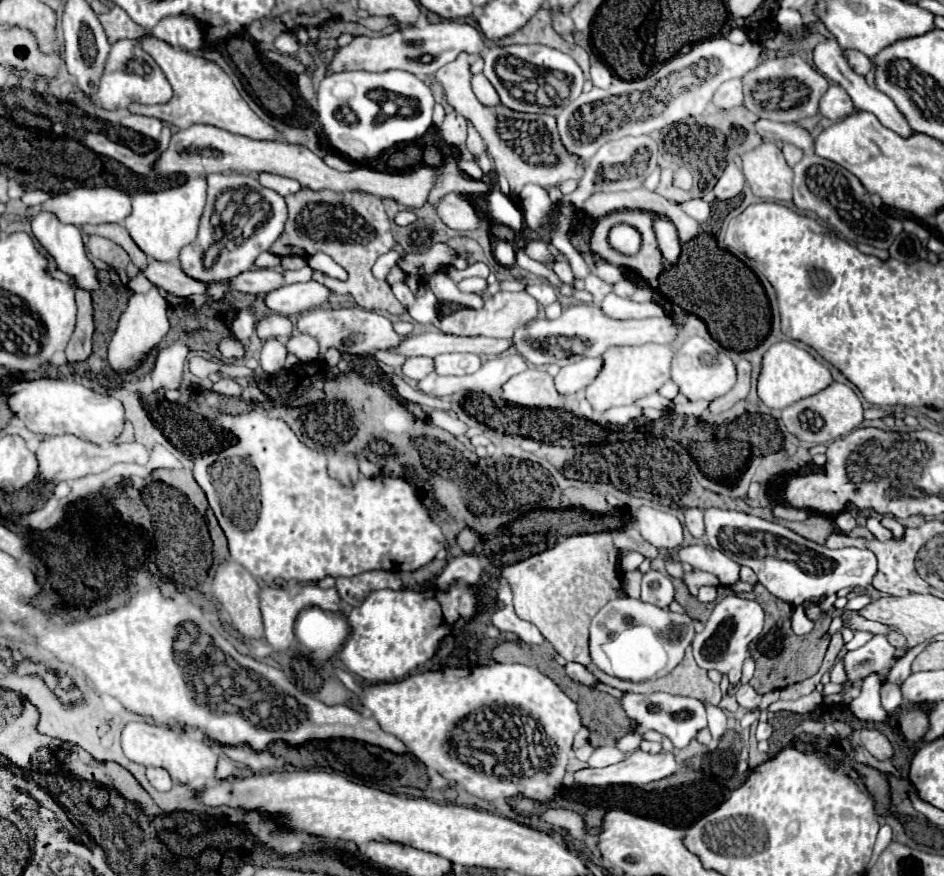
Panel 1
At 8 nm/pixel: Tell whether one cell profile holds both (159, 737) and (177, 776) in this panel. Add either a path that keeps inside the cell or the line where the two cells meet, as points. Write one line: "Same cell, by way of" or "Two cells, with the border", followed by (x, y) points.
Same cell, by way of (173, 756)

